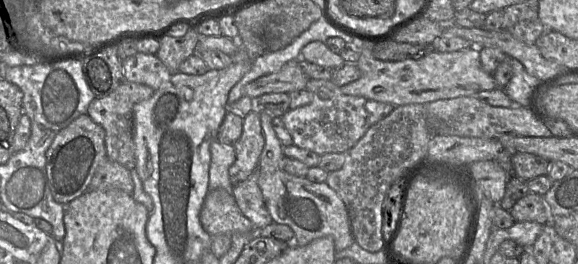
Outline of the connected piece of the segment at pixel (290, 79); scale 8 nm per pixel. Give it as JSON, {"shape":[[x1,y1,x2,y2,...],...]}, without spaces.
{"shape":[[290,60,275,73,267,74,247,83,243,89,243,96,255,101,266,93,290,93,305,88,309,81,298,60]]}

